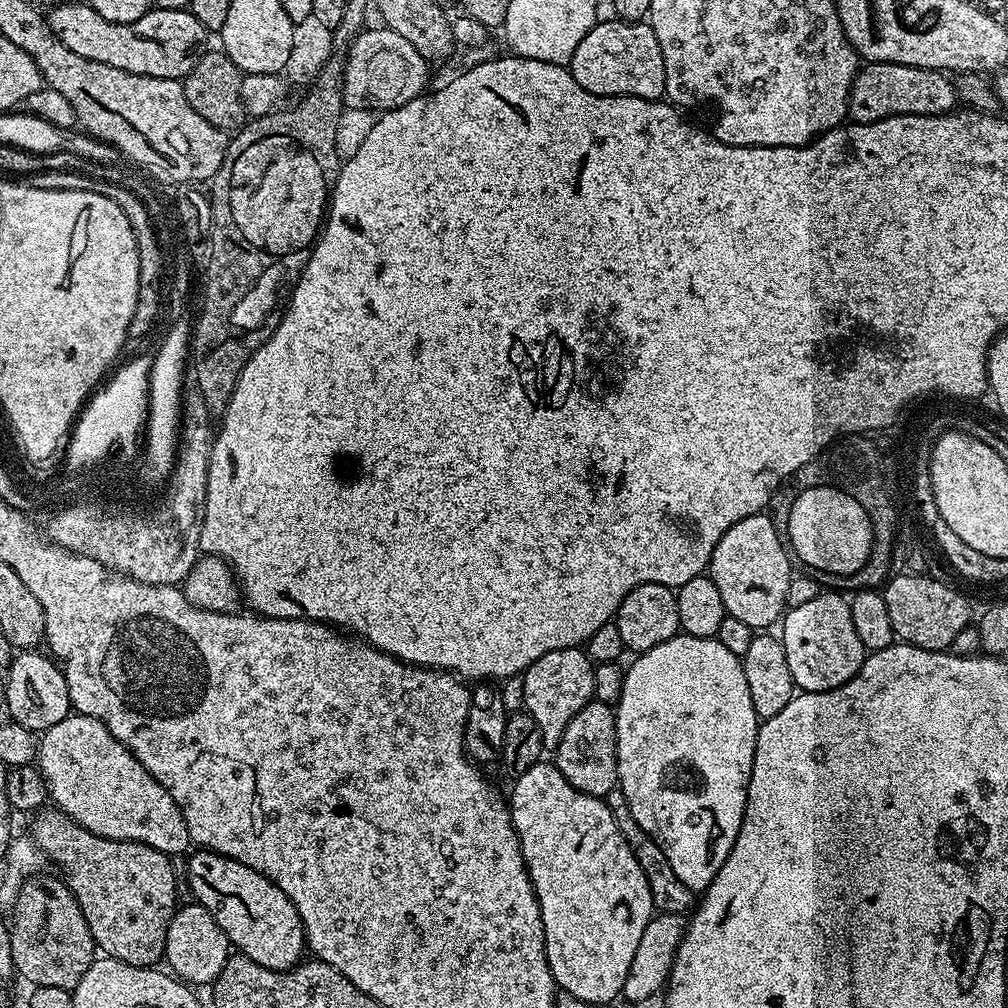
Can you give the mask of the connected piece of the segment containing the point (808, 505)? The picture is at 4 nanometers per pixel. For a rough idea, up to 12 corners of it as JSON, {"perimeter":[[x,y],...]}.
{"perimeter":[[837,488],[796,492],[789,542],[850,576],[871,554],[866,510]]}

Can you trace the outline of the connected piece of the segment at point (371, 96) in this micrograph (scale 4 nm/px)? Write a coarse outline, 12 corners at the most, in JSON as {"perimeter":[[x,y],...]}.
{"perimeter":[[365,27],[347,48],[344,103],[388,112],[425,95],[418,50]]}

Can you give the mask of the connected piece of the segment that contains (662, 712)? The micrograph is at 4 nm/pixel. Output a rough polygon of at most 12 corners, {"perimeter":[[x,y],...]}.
{"perimeter":[[677,634],[627,665],[618,786],[703,893],[742,826],[741,657]]}

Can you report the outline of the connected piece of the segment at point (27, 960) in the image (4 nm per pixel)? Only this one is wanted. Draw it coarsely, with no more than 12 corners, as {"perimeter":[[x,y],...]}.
{"perimeter":[[63,879],[11,905],[12,957],[29,985],[69,990],[98,949]]}

